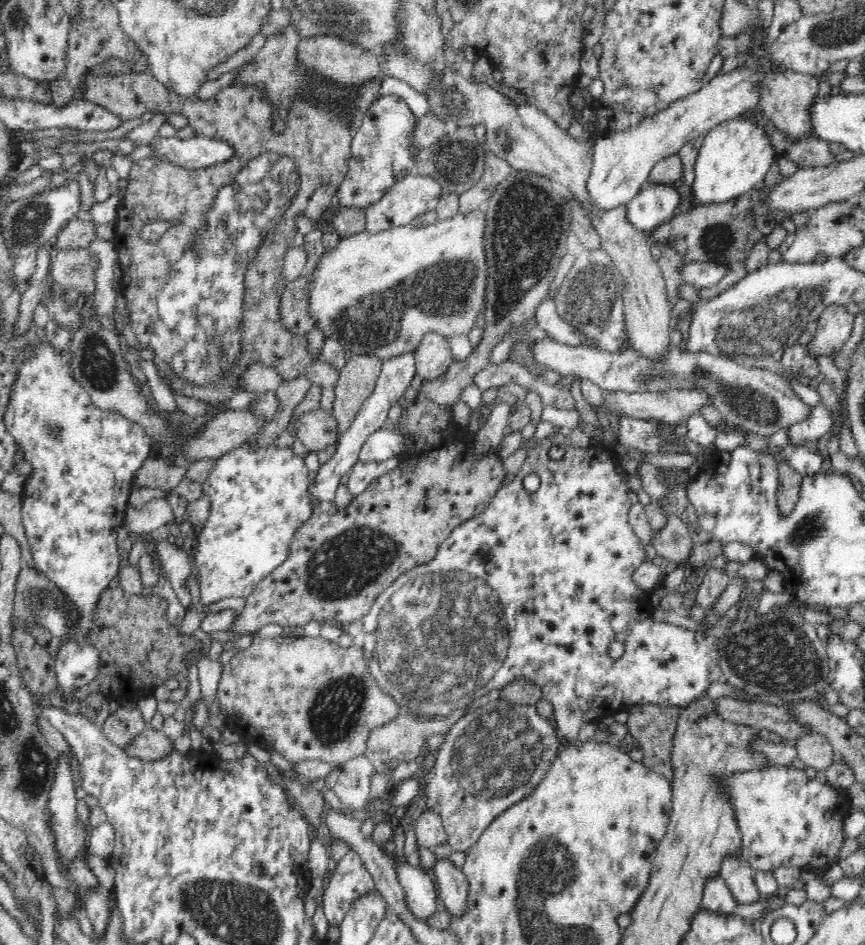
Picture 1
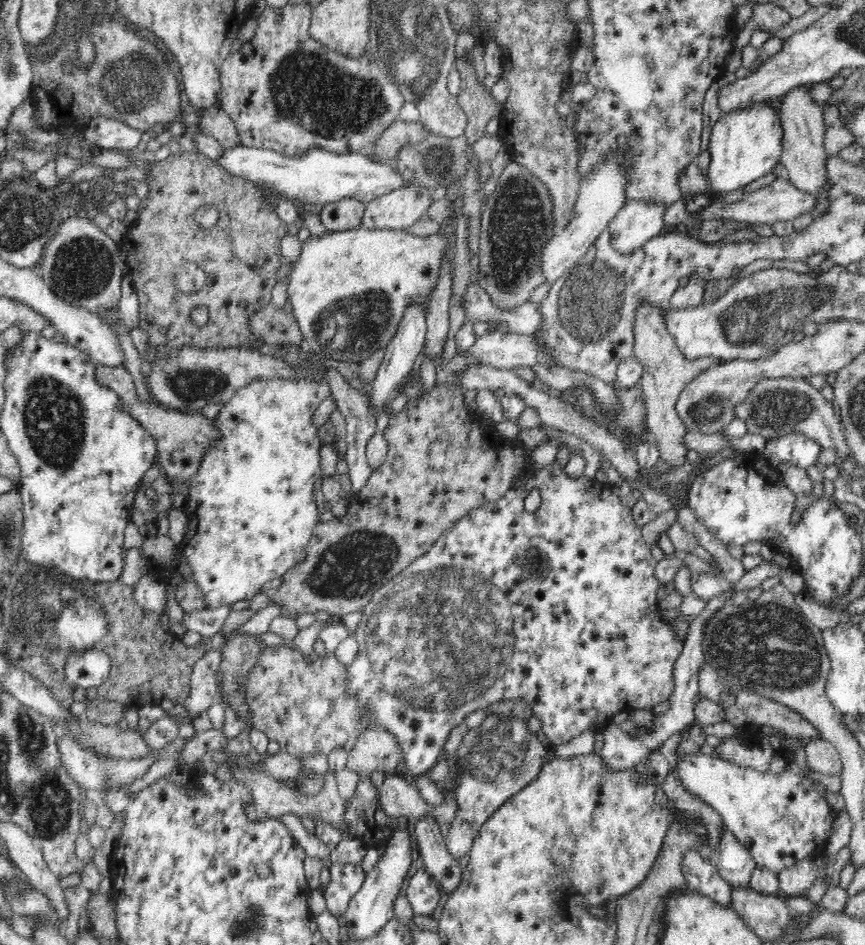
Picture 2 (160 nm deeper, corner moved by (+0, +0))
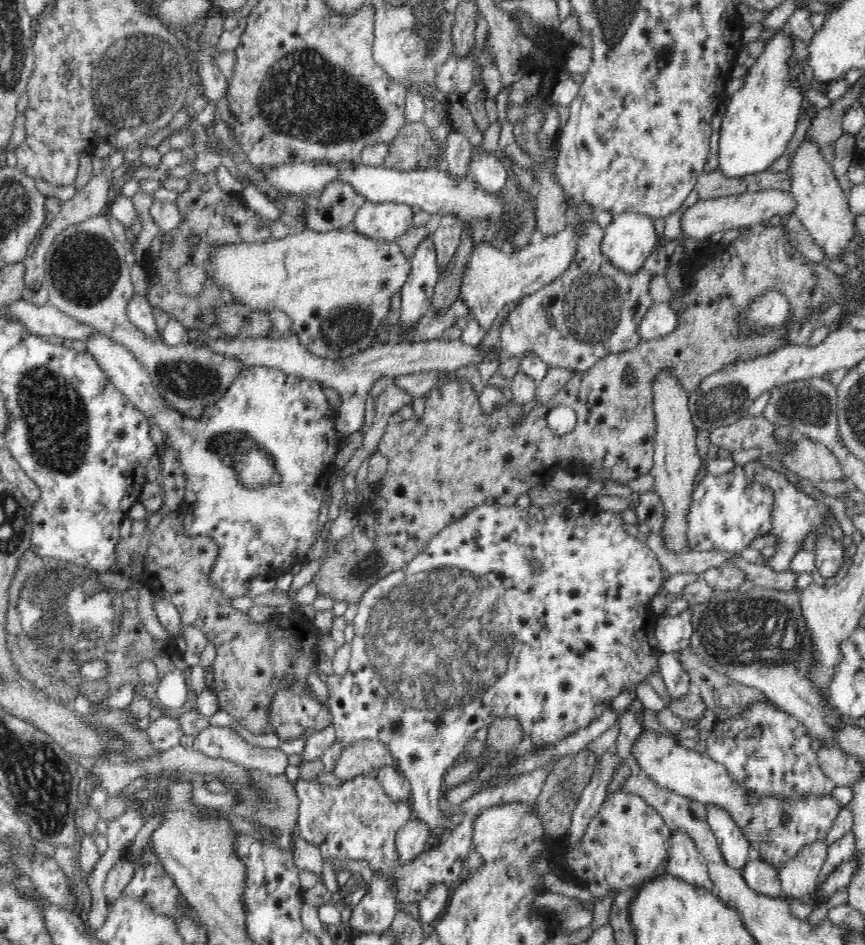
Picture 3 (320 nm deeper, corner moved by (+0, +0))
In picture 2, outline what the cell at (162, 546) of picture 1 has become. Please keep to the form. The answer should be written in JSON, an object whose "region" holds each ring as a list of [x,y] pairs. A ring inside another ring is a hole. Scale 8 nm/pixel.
{"region":[[[223,604],[216,608],[203,608],[186,612],[183,614],[182,623],[187,630],[192,630],[201,634],[202,637],[212,638],[220,631],[224,620],[228,617],[232,608],[229,604]]]}

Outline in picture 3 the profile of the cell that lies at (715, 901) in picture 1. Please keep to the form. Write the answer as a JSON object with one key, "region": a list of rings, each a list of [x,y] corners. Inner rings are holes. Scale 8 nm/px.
{"region":[[[678,829],[671,832],[669,847],[667,848],[667,868],[665,872],[684,882],[698,885],[708,890],[713,887],[706,859],[696,848],[694,839],[684,833],[684,830]]]}

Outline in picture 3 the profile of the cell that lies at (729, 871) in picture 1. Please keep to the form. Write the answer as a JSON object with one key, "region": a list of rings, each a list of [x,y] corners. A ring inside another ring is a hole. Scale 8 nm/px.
{"region":[[[708,805],[706,810],[708,824],[717,838],[722,856],[728,866],[740,871],[752,855],[750,841],[743,836],[726,809]]]}

